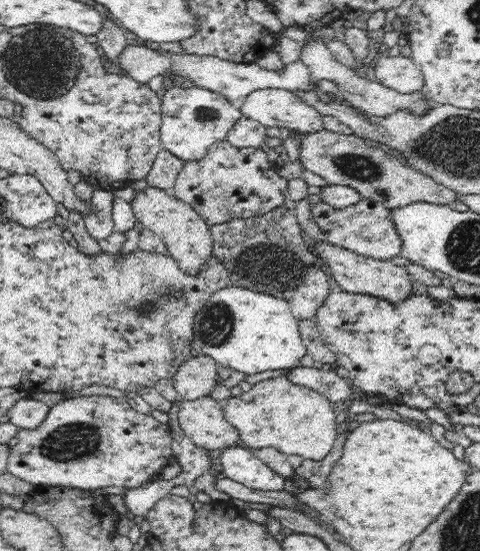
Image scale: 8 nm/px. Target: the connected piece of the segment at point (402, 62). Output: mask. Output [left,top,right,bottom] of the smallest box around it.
[373,54,425,94]

